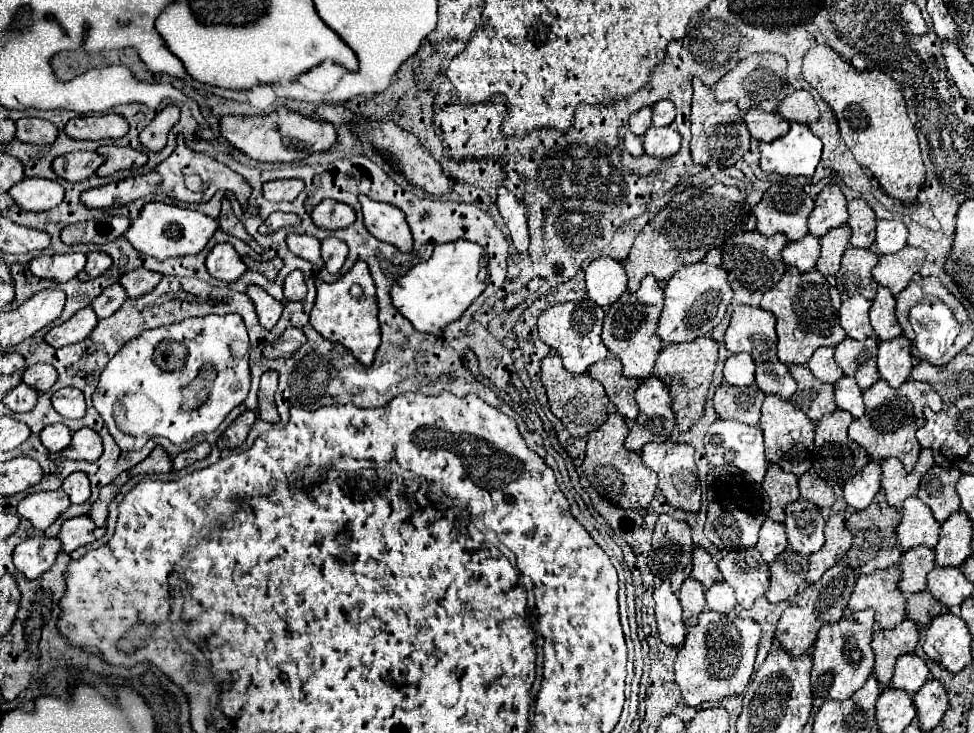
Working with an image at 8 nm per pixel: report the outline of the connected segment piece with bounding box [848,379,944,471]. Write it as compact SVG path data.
M878 379L870 389L864 391L864 405L866 415L854 419L848 427L850 439L864 447L872 459L882 461L888 457L898 457L904 463L906 471L912 471L920 453L916 431L924 425L924 407L930 407L932 411L942 411L944 405L940 395L924 381L908 379L898 389L894 389L888 385L888 381Z

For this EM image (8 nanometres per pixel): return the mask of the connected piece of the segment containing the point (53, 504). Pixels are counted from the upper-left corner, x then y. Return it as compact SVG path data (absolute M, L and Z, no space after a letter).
M62 489L42 491L24 497L18 503L18 515L28 519L32 527L44 531L50 527L66 509L70 507L70 499Z

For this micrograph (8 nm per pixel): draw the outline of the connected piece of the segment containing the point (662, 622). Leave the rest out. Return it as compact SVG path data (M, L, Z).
M668 579L654 591L658 635L666 645L680 645L686 637L686 625L682 619L682 607L678 597L672 593Z

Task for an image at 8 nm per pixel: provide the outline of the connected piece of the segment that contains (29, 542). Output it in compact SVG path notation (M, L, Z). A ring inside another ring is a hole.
M30 537L14 549L14 565L24 577L38 579L46 573L60 551L60 541L56 537Z

